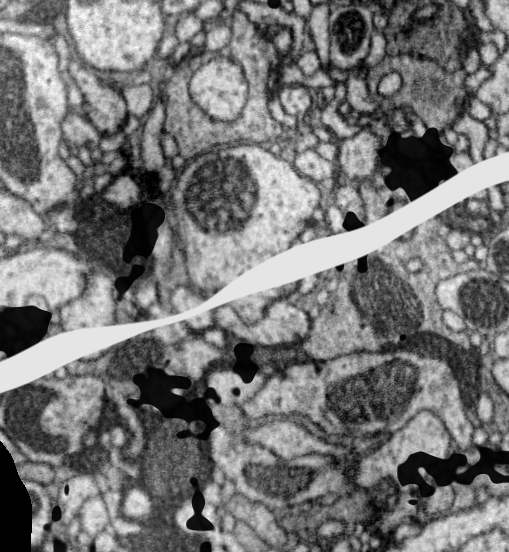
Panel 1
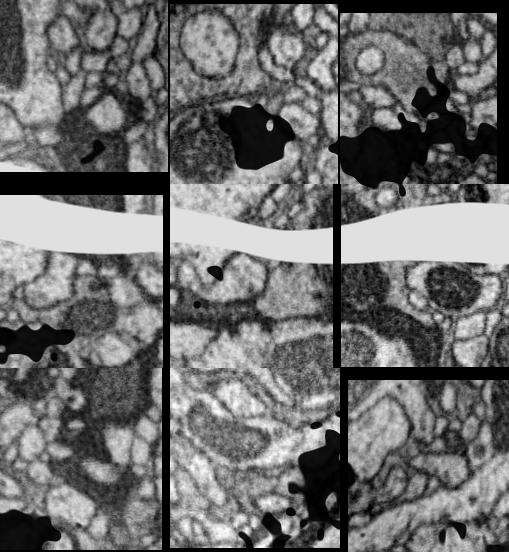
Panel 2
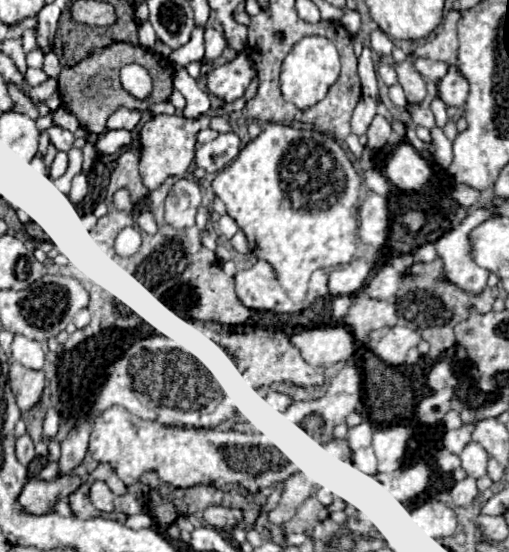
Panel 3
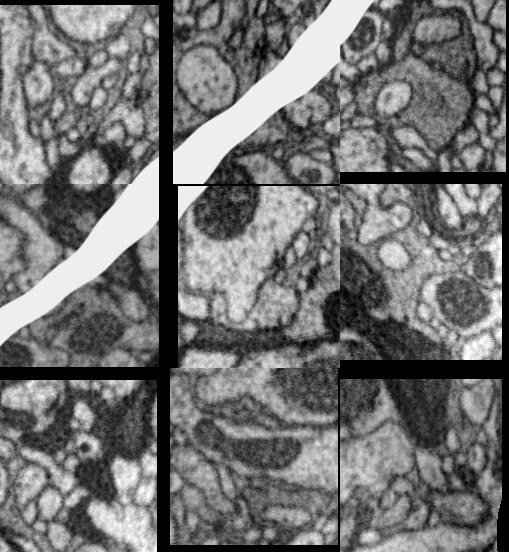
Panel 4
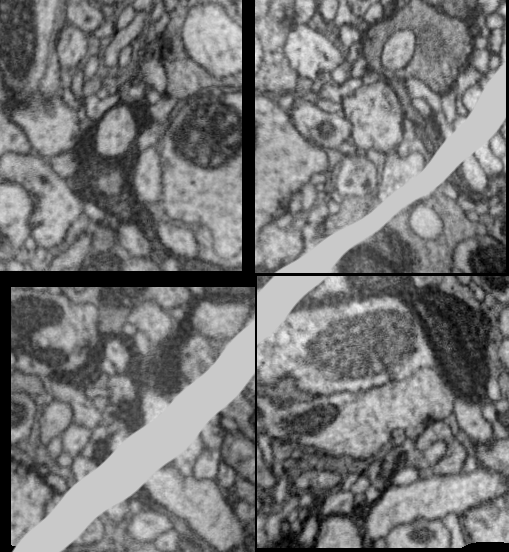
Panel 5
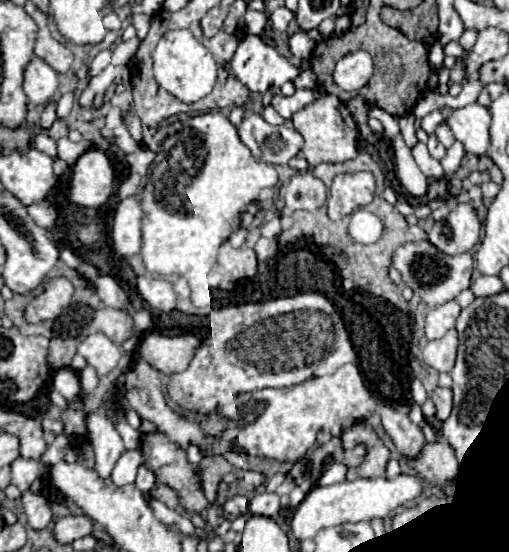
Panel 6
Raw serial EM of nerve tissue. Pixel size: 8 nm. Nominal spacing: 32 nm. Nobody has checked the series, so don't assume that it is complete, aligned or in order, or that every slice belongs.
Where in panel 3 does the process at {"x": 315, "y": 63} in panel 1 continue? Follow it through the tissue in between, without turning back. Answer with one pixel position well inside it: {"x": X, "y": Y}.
{"x": 214, "y": 43}

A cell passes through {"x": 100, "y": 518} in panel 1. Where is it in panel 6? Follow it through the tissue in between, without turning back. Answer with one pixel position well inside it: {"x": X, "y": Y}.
{"x": 24, "y": 472}

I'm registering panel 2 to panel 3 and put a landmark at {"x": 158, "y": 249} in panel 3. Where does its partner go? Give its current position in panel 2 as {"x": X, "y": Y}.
{"x": 357, "y": 208}

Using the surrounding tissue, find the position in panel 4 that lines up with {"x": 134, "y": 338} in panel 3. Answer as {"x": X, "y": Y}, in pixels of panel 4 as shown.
{"x": 370, "y": 332}

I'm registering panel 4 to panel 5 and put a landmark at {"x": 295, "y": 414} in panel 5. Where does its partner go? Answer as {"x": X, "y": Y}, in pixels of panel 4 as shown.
{"x": 256, "y": 443}

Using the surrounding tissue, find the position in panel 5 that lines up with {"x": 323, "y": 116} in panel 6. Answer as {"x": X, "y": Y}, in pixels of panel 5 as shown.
{"x": 372, "y": 100}

